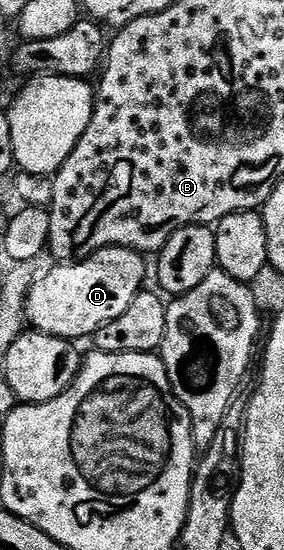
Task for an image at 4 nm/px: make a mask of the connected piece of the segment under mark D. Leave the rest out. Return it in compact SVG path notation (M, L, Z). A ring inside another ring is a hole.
M102 249L83 261L71 261L69 263L58 263L46 274L35 280L34 286L26 296L26 320L31 330L39 333L47 333L53 337L89 338L100 327L104 327L112 319L120 319L124 311L136 299L136 295L143 292L146 281L147 258L136 249Z

